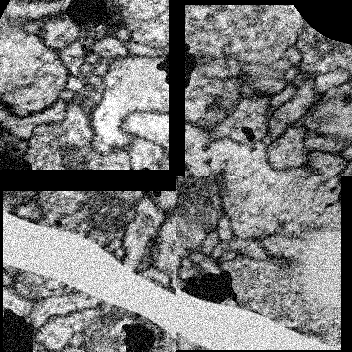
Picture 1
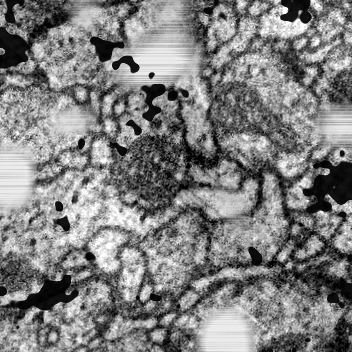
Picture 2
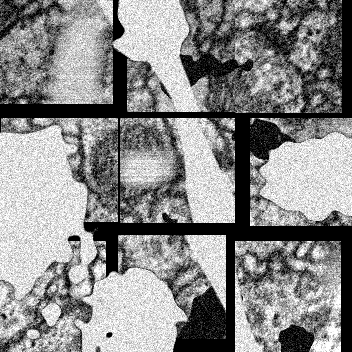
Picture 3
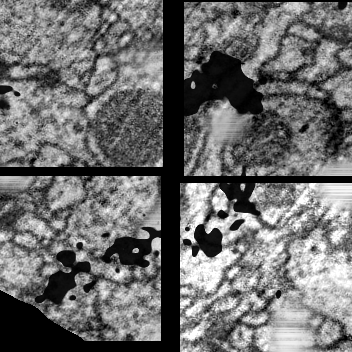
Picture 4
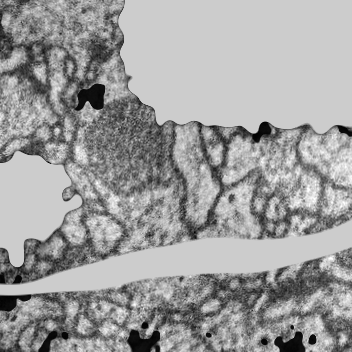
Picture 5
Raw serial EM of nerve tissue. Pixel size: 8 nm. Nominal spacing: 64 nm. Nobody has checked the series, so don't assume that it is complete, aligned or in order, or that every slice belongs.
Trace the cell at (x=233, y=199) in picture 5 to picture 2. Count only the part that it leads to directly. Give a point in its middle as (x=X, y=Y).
(x=255, y=238)

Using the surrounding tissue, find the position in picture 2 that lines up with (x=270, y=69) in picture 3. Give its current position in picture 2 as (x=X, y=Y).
(x=290, y=97)

